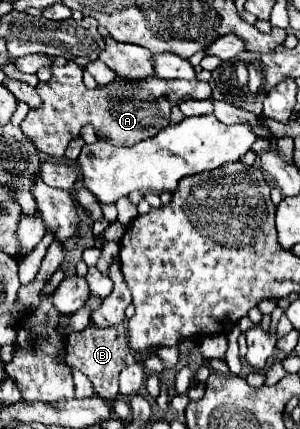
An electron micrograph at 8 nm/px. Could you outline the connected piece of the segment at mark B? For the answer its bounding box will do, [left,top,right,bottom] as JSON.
[66,324,136,400]

